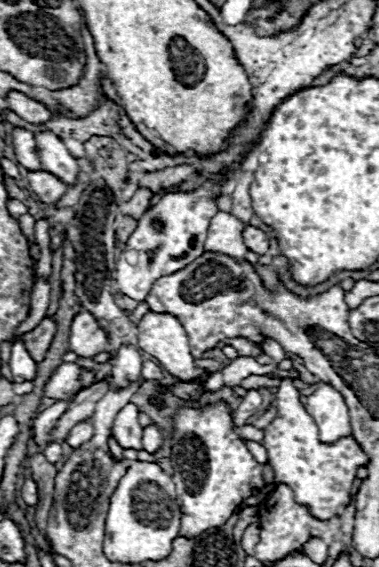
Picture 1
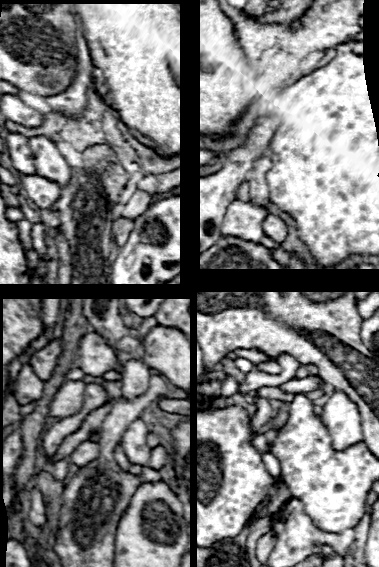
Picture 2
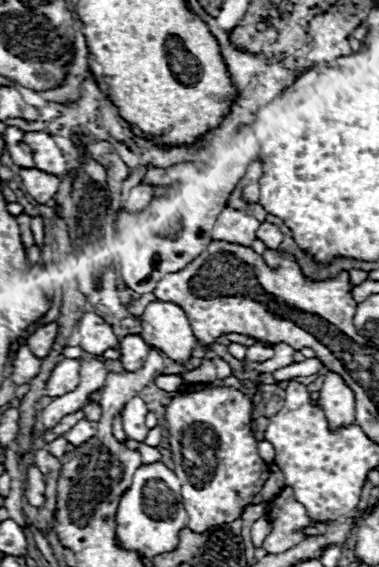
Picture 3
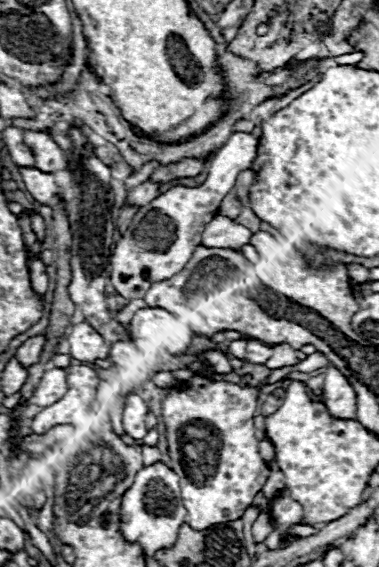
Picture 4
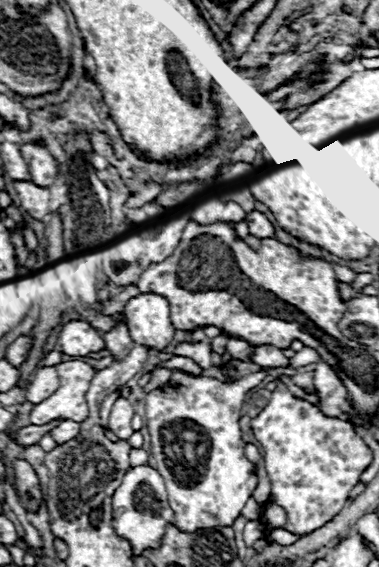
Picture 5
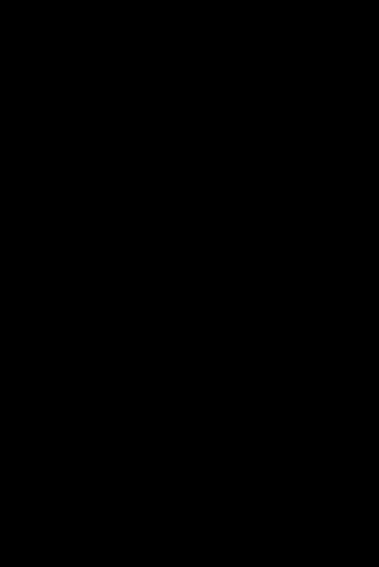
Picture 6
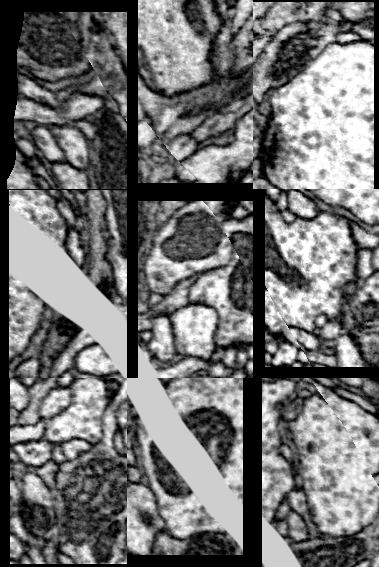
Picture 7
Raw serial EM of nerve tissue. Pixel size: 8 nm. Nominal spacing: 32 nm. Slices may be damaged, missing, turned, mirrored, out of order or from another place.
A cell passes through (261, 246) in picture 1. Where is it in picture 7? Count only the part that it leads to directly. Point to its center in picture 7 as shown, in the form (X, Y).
(298, 203)

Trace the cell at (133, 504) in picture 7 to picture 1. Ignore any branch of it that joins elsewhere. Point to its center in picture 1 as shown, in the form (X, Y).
(144, 517)

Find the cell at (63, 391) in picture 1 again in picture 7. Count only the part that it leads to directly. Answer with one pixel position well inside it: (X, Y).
(58, 399)

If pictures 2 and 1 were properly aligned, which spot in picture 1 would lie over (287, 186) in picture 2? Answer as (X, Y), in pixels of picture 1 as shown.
(272, 198)

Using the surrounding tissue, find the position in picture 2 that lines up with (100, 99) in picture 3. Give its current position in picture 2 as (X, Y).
(101, 103)

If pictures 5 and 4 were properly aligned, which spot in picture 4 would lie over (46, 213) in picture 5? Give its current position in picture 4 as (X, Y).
(52, 195)

